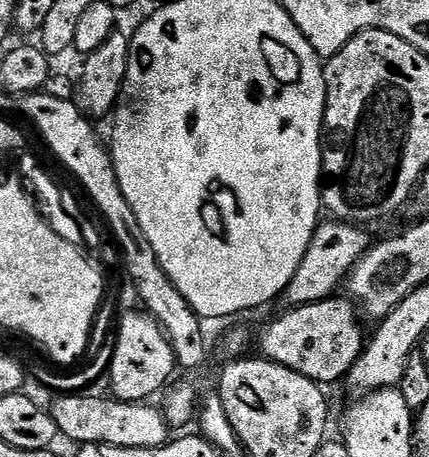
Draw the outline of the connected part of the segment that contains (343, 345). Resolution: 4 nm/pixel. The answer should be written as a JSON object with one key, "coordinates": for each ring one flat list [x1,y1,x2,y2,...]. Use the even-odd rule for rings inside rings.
{"coordinates":[[337,297,293,306,274,322,267,323,261,334,260,353,269,361,283,364,283,368,291,368,291,372,299,372,299,376,307,376,315,383,340,383,364,353,367,334,361,331,357,323,359,311,356,305,348,297]]}

